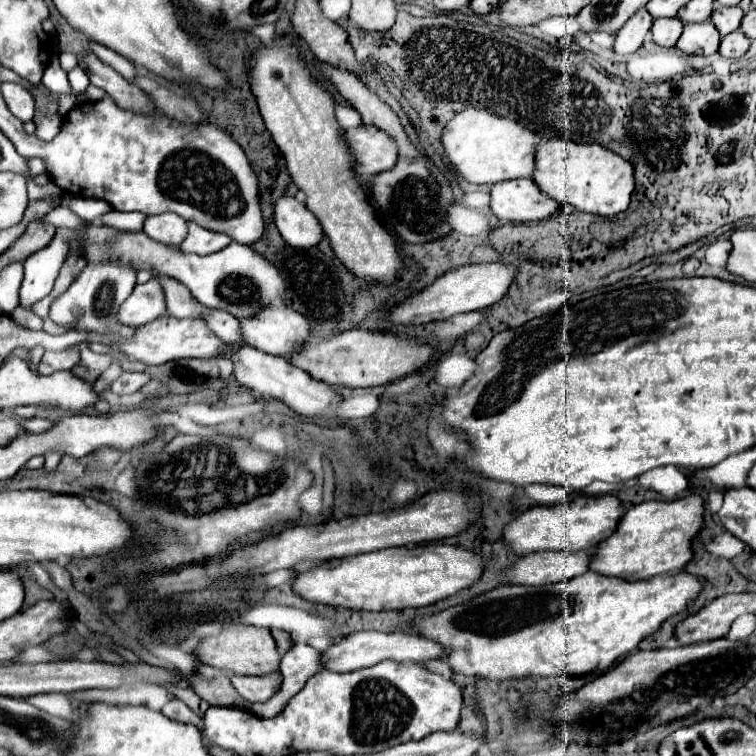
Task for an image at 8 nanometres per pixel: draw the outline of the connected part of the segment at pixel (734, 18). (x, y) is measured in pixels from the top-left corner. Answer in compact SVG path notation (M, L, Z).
M719 7L711 13L711 21L715 29L721 33L721 37L725 37L731 31L737 31L741 19L743 19L743 11L739 7Z

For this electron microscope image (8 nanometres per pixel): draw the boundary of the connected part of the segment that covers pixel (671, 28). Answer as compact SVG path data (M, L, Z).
M673 17L673 19L655 19L651 33L653 33L653 41L661 47L675 47L677 39L681 37L683 31L683 23Z

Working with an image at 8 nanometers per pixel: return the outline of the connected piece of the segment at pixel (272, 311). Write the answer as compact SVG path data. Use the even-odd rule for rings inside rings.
M265 307L259 311L259 315L253 315L249 319L241 321L241 337L245 343L271 353L271 355L283 355L287 359L287 351L295 347L295 343L303 343L303 339L309 337L309 323L291 307Z

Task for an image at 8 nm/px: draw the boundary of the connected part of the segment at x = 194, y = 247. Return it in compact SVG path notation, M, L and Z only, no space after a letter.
M189 223L189 233L185 241L181 243L181 249L187 253L197 253L197 255L209 255L215 251L221 251L231 243L231 237L223 233L215 233L209 229L203 229L197 223Z

